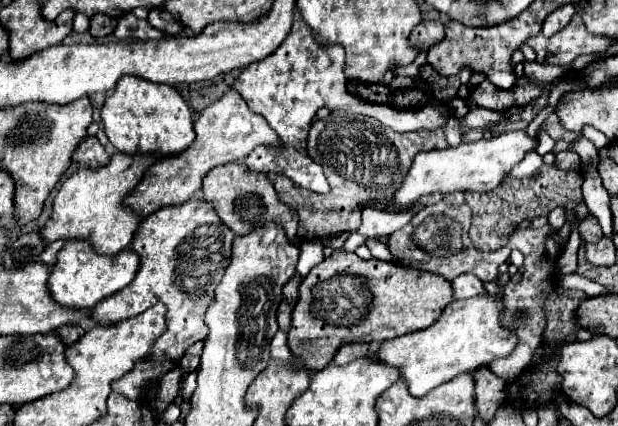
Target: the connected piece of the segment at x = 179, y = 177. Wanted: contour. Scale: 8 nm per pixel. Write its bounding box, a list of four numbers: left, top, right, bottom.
[127,91,283,217]

